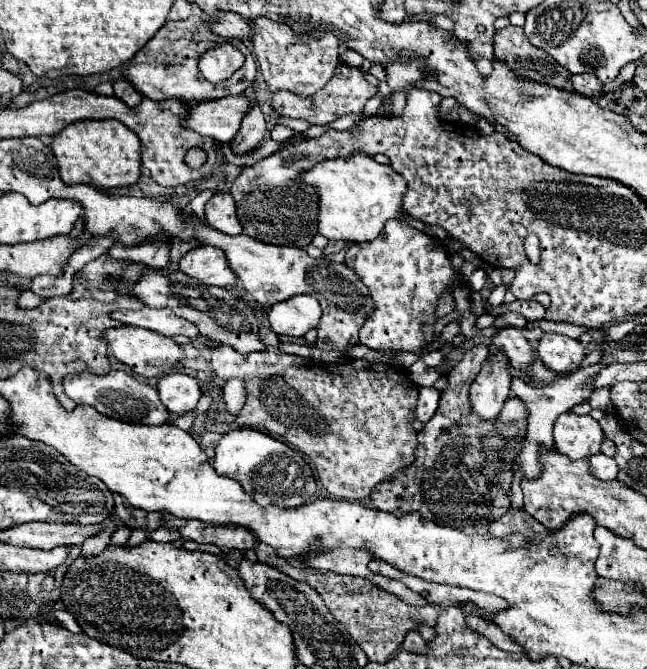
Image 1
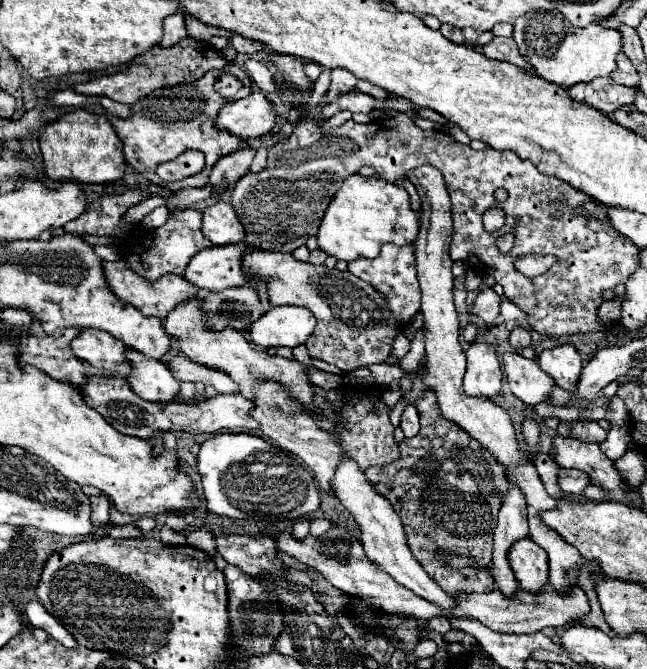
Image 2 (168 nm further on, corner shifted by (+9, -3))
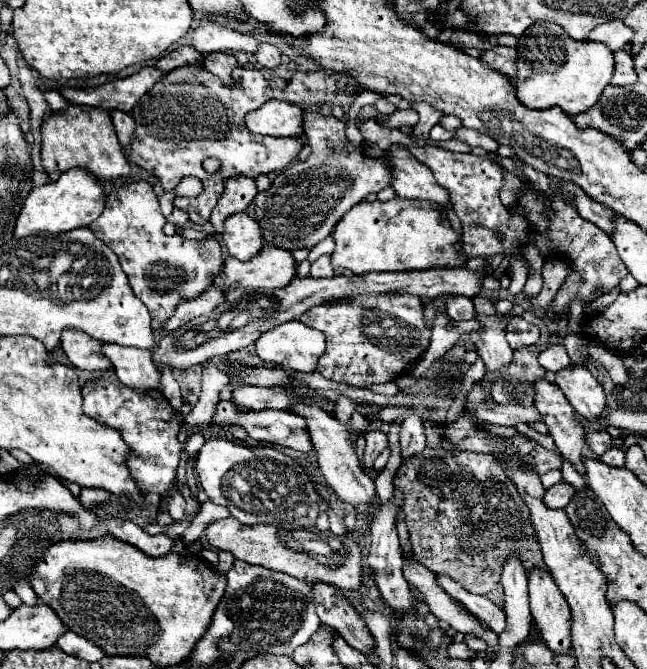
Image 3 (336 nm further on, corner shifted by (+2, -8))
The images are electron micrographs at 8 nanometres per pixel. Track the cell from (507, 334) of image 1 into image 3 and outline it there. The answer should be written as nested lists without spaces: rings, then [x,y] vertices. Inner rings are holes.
[[[547,379],[535,381],[535,401],[533,405],[543,415],[543,421],[555,439],[557,449],[565,459],[569,459],[575,469],[583,475],[583,457],[597,457],[589,451],[585,443],[585,427],[575,421],[575,411],[571,409],[563,391],[549,383]]]

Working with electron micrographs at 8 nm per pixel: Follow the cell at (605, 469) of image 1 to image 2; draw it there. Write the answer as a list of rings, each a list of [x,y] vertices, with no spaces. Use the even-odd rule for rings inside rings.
[[[558,470],[558,486],[560,486],[560,490],[564,490],[564,492],[574,492],[574,494],[578,494],[578,492],[582,492],[586,486],[590,484],[590,480],[588,480],[588,476],[584,476],[584,472],[580,472],[580,470]]]

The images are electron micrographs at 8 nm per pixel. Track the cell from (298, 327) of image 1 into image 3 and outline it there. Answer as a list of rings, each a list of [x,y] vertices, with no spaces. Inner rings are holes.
[[[289,321],[263,333],[255,341],[255,351],[265,363],[295,371],[315,371],[317,359],[325,351],[325,337],[301,321]]]

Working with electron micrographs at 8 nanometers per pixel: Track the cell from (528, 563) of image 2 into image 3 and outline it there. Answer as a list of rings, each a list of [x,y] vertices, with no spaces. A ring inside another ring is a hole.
[[[531,569],[529,577],[529,605],[533,621],[539,625],[541,639],[555,653],[569,653],[571,649],[571,611],[569,605],[555,585],[553,577],[545,569]]]

